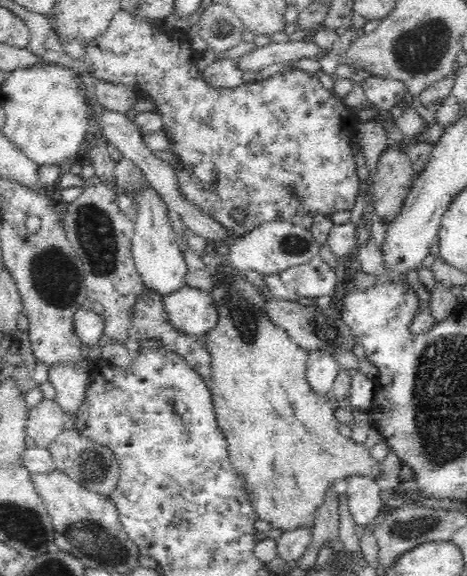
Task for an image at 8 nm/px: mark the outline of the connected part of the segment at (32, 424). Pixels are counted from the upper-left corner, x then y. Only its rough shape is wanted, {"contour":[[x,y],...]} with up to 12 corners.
{"contour":[[44,399],[30,408],[27,430],[47,448],[68,425],[59,402]]}

